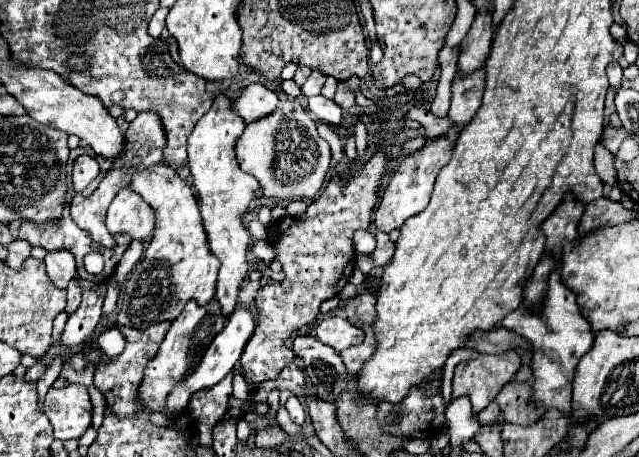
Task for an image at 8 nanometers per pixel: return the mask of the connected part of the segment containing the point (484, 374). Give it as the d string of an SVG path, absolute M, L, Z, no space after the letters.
M508 349L502 355L482 353L472 361L458 363L454 371L452 397L468 395L476 415L498 395L498 391L508 381L512 381L518 369L520 369L520 355L514 349Z

